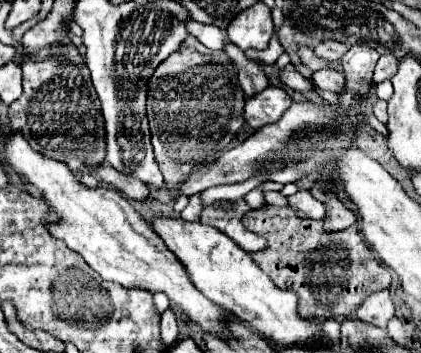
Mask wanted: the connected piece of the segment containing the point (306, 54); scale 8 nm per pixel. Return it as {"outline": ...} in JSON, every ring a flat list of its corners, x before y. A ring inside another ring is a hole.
{"outline":[[299,44,299,58,301,58,301,62,303,62,305,66,309,66,313,72,315,72,315,70,323,70,323,68,335,68,335,70,339,70,337,62,333,64,333,62,325,62,325,60,317,58,315,52,313,52,313,48,309,48,309,46,301,46,301,44]]}

